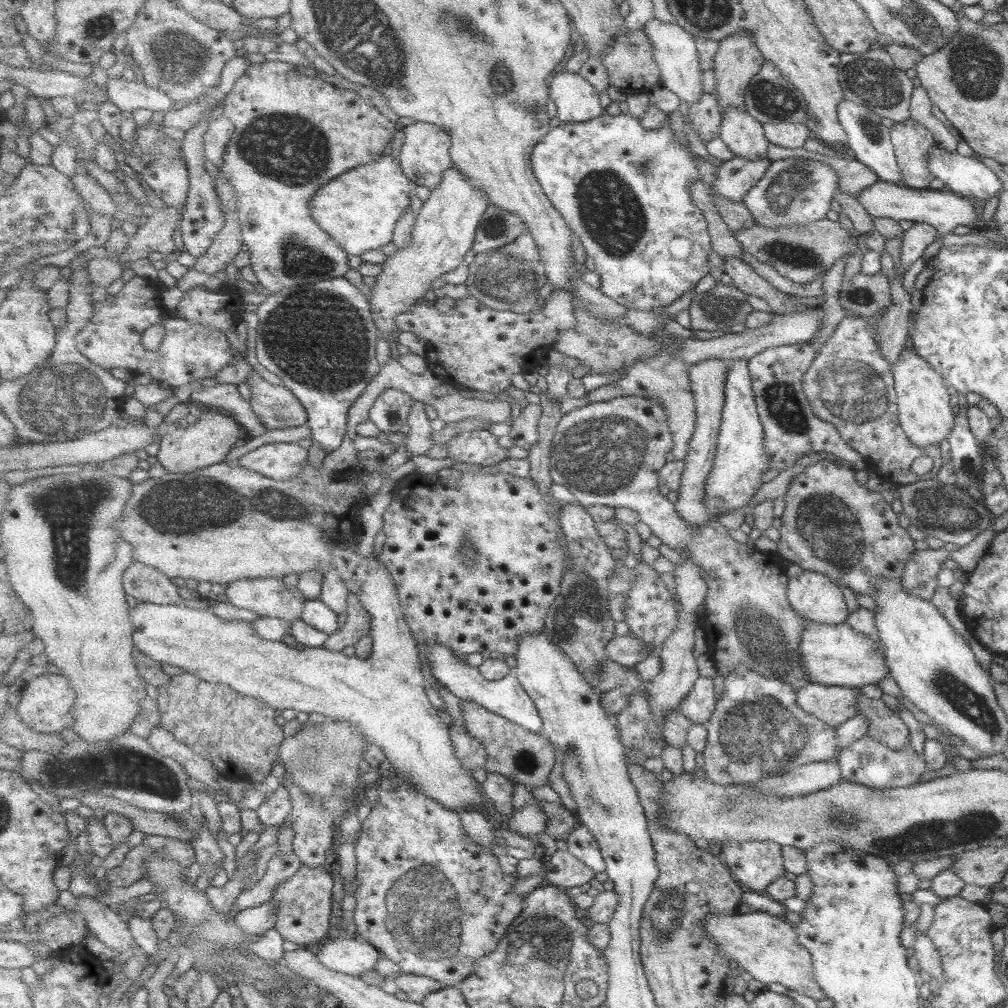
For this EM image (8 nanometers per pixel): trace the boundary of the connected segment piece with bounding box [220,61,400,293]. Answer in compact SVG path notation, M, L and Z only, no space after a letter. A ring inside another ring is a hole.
M263 62L262 64L249 64L247 72L239 78L233 90L226 96L223 101L220 114L227 116L233 124L235 124L235 133L231 137L227 145L227 152L224 156L222 172L229 179L229 182L235 187L238 196L238 215L240 218L242 235L244 244L251 253L251 268L255 274L255 281L258 282L265 291L270 293L281 292L284 288L296 287L305 284L315 284L322 280L331 278L343 278L349 270L349 253L327 232L321 228L321 225L314 219L311 212L309 200L317 194L319 188L323 188L327 182L331 182L344 172L350 171L352 168L362 164L374 164L374 162L383 156L383 148L395 138L395 134L399 130L399 126L395 119L383 116L370 101L364 92L355 92L351 90L341 89L335 86L327 77L311 77L301 74L293 64L287 62Z

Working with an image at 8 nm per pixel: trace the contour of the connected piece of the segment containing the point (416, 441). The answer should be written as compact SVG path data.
M414 399L414 403L408 416L410 431L403 441L403 446L411 456L427 455L428 451L433 448L434 440L432 439L432 424L427 418L427 412L423 407L424 403Z

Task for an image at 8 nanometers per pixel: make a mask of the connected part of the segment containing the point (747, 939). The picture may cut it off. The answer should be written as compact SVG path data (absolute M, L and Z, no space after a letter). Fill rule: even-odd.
M760 910L728 915L713 913L707 916L703 925L711 941L715 941L715 945L719 946L719 953L727 956L729 961L735 962L740 971L749 973L751 979L761 986L777 983L789 991L798 992L815 1001L826 998L815 983L811 956L797 943L793 924L784 918Z

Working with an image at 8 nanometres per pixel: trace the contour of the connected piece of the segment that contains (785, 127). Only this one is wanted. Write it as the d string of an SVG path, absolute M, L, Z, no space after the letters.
M768 122L761 125L761 128L769 143L783 148L801 148L803 142L812 137L807 128L799 122Z

